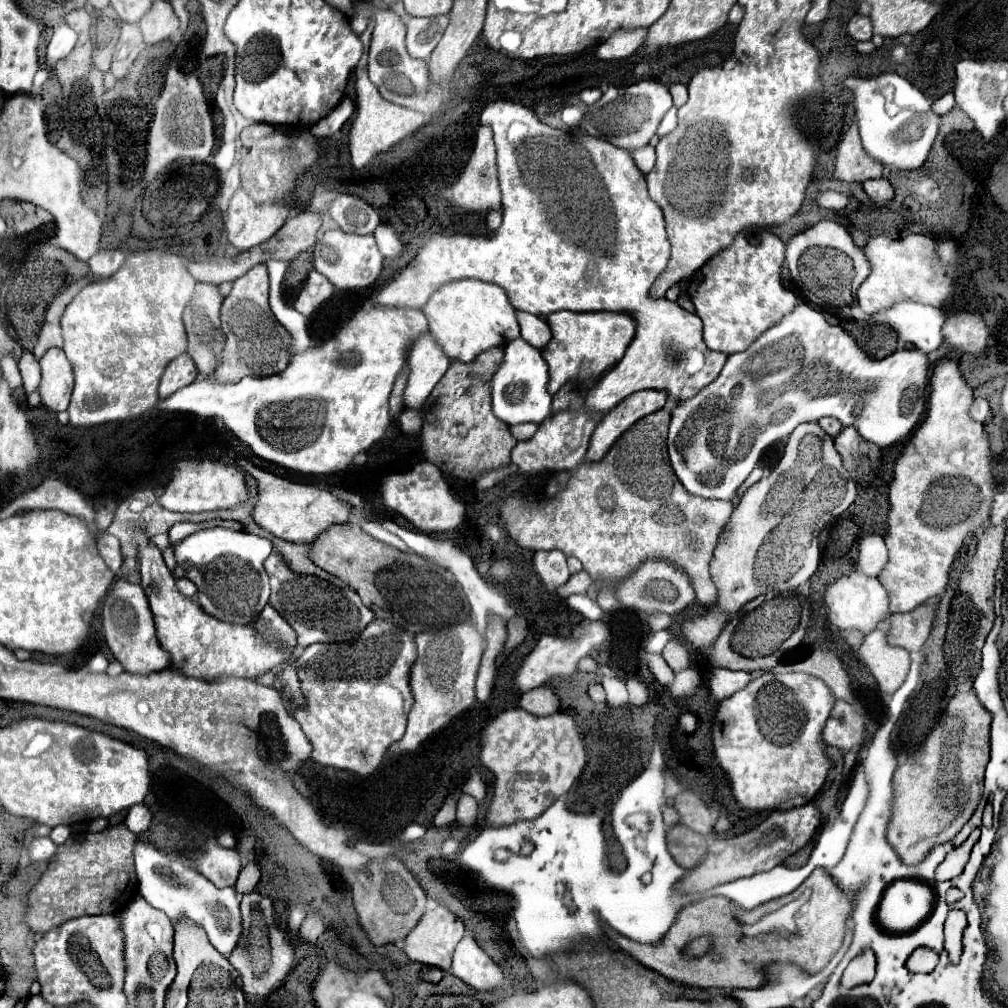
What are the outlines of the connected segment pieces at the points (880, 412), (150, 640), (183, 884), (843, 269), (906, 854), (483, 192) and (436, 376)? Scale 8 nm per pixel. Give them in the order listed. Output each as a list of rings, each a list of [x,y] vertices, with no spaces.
[[[800,302],[776,328],[764,332],[748,352],[728,356],[714,384],[706,386],[688,402],[676,404],[668,434],[668,454],[674,474],[690,494],[702,498],[732,496],[752,472],[754,458],[758,458],[766,446],[790,436],[798,424],[818,422],[824,416],[832,416],[844,426],[856,428],[862,432],[860,436],[864,440],[876,446],[892,446],[910,436],[924,414],[928,370],[928,356],[920,350],[898,350],[886,358],[870,356],[848,330],[830,326],[818,308]]]
[[[114,578],[112,588],[104,600],[102,606],[102,628],[104,628],[104,638],[114,654],[114,658],[124,666],[124,670],[134,672],[134,674],[148,674],[154,670],[164,670],[168,666],[168,652],[164,652],[156,640],[156,630],[154,630],[154,620],[152,612],[148,606],[148,598],[144,590],[138,584],[130,584],[124,578]]]
[[[148,838],[136,840],[134,864],[138,876],[138,892],[148,904],[162,910],[172,922],[176,922],[180,916],[186,916],[192,922],[200,924],[206,930],[210,944],[220,954],[230,956],[234,952],[242,936],[240,896],[234,892],[234,888],[216,888],[198,870],[186,864],[186,860],[182,860],[178,854],[158,848]]]
[[[822,220],[786,244],[786,264],[798,288],[818,308],[842,308],[856,302],[856,290],[870,272],[862,250],[852,242],[848,230],[832,220]]]
[[[974,688],[966,692],[956,692],[932,732],[924,738],[924,742],[916,748],[916,752],[908,754],[906,760],[894,772],[894,806],[892,820],[888,824],[888,842],[898,852],[902,862],[918,864],[934,844],[942,844],[952,840],[954,834],[970,820],[974,814],[984,788],[984,768],[990,758],[990,712],[980,704]]]
[[[480,126],[476,132],[476,146],[474,152],[460,174],[458,182],[454,184],[454,202],[470,212],[490,212],[500,208],[500,186],[498,186],[498,168],[496,168],[496,150],[492,140],[492,128]]]
[[[424,332],[414,342],[408,364],[410,378],[404,390],[404,402],[408,408],[420,408],[434,390],[434,386],[440,382],[440,378],[446,374],[450,358],[442,350],[442,346],[438,346],[438,340],[430,332]]]

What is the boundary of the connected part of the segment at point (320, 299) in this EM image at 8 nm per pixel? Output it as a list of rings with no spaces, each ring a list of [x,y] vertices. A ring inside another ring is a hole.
[[[312,270],[302,292],[294,302],[294,308],[304,316],[312,316],[332,296],[332,292],[334,292],[334,286],[316,270]]]

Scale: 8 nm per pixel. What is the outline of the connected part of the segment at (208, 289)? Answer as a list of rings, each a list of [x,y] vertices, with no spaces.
[[[196,284],[196,292],[192,302],[184,310],[184,324],[186,324],[186,334],[188,334],[188,354],[194,358],[194,364],[202,378],[208,378],[214,368],[218,366],[218,354],[222,354],[226,336],[220,328],[220,304],[222,296],[218,294],[218,288],[214,284]]]

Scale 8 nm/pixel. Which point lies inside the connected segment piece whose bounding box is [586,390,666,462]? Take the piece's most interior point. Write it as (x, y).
(621, 417)

